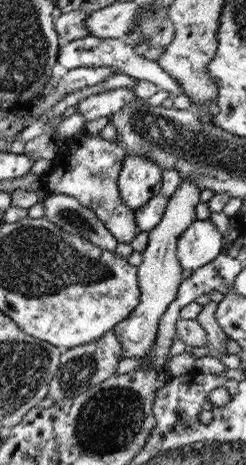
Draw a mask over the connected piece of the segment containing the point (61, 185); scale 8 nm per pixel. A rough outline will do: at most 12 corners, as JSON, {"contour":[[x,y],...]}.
{"contour":[[81,133],[41,175],[73,196],[117,242],[138,233],[119,197],[127,150]]}

